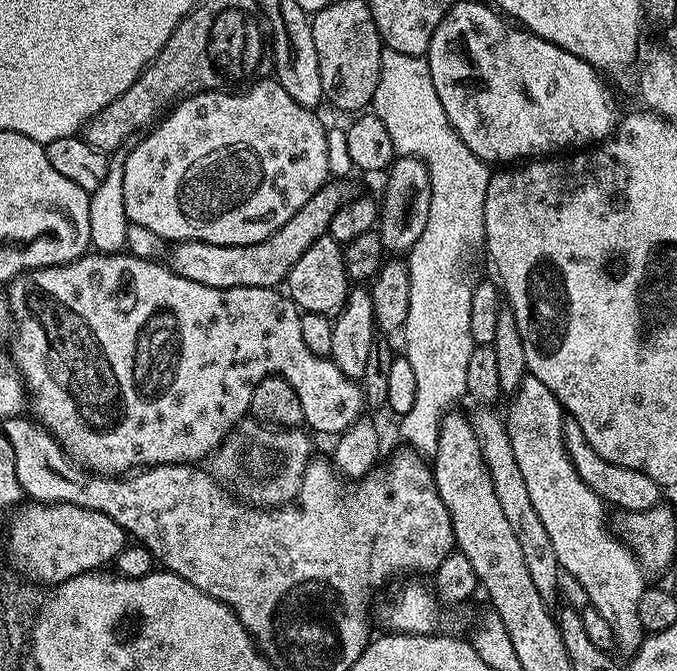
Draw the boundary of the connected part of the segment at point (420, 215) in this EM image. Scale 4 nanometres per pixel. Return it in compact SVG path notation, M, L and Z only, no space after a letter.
M397 155L386 173L386 179L384 204L382 200L378 208L378 231L383 251L388 254L407 254L414 242L422 238L422 230L426 230L426 218L430 214L428 171L418 158Z

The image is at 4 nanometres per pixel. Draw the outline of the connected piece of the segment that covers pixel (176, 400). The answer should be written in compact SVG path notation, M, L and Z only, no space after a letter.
M89 251L69 264L55 264L49 268L35 268L33 272L23 272L7 285L8 301L12 311L14 339L11 341L10 355L13 364L20 371L30 401L31 415L49 432L82 468L97 472L99 476L123 476L142 468L153 468L159 464L191 464L204 462L213 455L220 443L232 433L232 429L249 415L258 382L267 376L280 376L298 394L302 402L304 424L313 433L325 432L331 438L339 437L365 411L363 387L357 381L346 378L336 363L327 356L310 354L310 349L302 339L300 309L283 291L276 288L215 288L202 286L182 278L171 268L155 259L144 260L131 254Z

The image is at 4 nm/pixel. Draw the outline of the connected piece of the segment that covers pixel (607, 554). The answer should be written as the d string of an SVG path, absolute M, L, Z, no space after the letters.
M531 374L525 376L520 389L511 397L512 405L506 411L508 437L510 446L514 450L514 458L518 458L518 470L522 470L522 478L526 481L526 490L530 490L530 502L534 502L534 510L538 518L542 518L542 526L546 526L546 534L550 534L550 543L554 545L554 554L558 554L558 562L565 573L568 572L580 583L582 591L588 595L587 603L610 626L616 635L616 648L625 648L628 654L635 653L645 638L645 631L640 626L638 618L638 602L642 598L646 587L646 573L637 562L634 553L628 545L614 534L611 527L604 525L604 511L606 505L582 478L578 478L578 470L574 470L574 462L566 454L564 445L564 421L566 413L560 407L558 398L550 394L543 382L538 382Z

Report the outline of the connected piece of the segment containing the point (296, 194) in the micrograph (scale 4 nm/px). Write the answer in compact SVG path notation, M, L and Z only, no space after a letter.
M275 78L260 80L253 88L245 92L232 92L236 90L217 90L214 92L197 92L177 103L143 137L144 141L135 149L129 151L126 158L126 170L122 174L122 198L126 198L126 214L129 221L138 223L158 234L165 242L179 242L181 240L197 240L198 242L214 242L222 246L242 246L262 242L267 236L274 235L310 198L314 198L316 191L330 180L330 136L324 132L324 124L316 117L317 113L311 108L298 106L286 90Z

